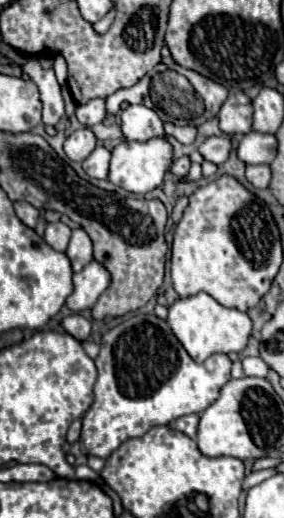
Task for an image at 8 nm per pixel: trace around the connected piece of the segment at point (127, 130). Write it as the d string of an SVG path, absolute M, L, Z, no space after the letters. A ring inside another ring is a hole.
M129 105L121 111L121 131L127 141L149 141L153 137L165 137L163 121L155 111L143 105Z

